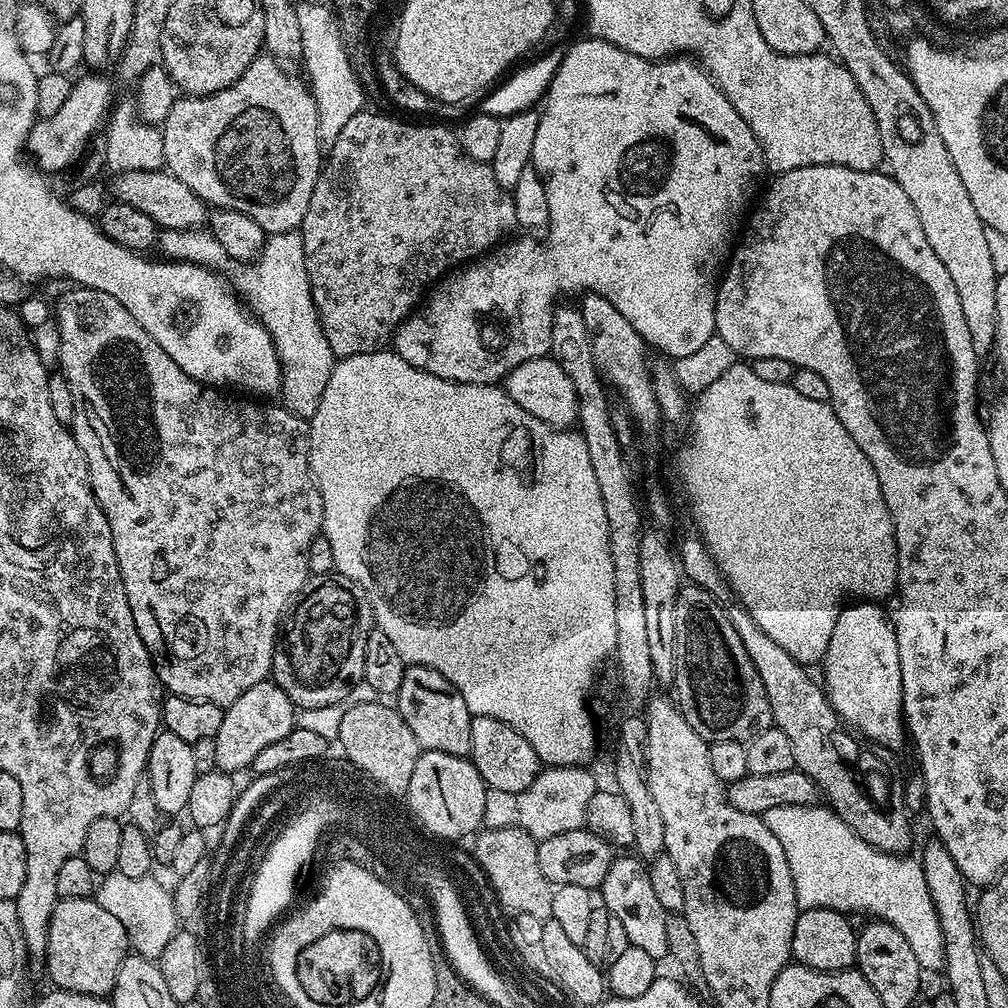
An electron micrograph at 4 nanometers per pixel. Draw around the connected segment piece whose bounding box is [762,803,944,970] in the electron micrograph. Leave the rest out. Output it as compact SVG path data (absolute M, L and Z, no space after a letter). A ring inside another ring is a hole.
M819 803L803 804L802 806L774 806L774 810L766 810L762 817L770 830L770 834L774 834L774 838L778 838L778 842L782 842L782 850L786 850L786 862L790 862L790 874L794 878L796 905L802 910L805 908L829 908L830 910L838 910L845 914L853 914L852 912L869 912L867 914L869 917L885 920L890 926L894 926L894 930L898 930L898 934L902 934L902 938L906 938L906 942L910 942L910 950L914 950L914 958L918 958L921 969L943 969L944 935L942 934L942 926L938 922L938 910L934 910L934 898L930 898L930 890L926 886L926 874L922 870L919 859L912 857L911 860L911 855L908 854L895 856L889 852L878 850L873 844L862 842L862 838L858 838L858 834L854 834L854 830L850 830L850 826L846 826L846 822L842 822L842 818L837 816L831 807L820 807L821 805Z

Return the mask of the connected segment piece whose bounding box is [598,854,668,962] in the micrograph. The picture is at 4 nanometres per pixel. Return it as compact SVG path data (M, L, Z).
M617 855L613 859L610 870L606 870L606 878L600 884L598 892L599 895L604 895L603 907L608 908L610 914L614 914L614 918L618 918L618 922L622 922L622 930L626 930L626 938L631 947L646 950L646 954L650 954L650 958L654 958L658 962L663 961L668 956L668 947L666 946L666 918L668 913L665 912L664 907L659 904L657 896L654 895L648 873L648 864L639 855Z

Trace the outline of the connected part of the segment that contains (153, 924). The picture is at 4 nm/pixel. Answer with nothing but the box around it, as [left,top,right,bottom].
[94,872,178,962]

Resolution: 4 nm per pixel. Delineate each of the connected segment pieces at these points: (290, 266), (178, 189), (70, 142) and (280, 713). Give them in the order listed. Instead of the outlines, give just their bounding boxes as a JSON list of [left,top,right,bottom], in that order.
[[234,231,337,418],[110,170,209,230],[26,74,113,174],[211,679,296,774]]

